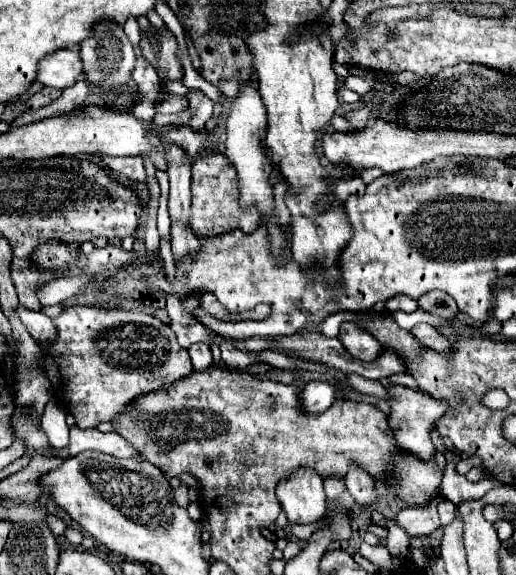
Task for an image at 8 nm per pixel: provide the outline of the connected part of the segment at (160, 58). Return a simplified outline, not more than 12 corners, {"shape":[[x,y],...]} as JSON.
{"shape":[[155,28],[161,50],[155,56],[149,38],[141,36],[141,50],[159,78],[181,80],[177,40],[167,28]]}

